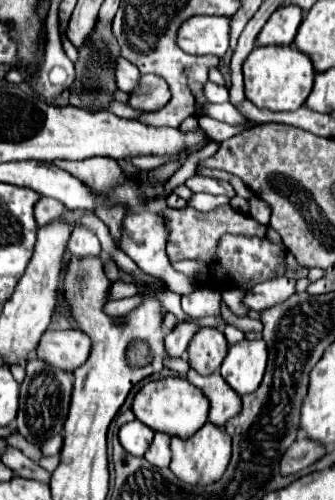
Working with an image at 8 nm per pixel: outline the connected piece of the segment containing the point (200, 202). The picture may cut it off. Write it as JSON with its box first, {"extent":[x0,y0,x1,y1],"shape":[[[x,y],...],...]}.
{"extent":[187,193,229,211],"shape":[[[193,193],[191,199],[187,201],[191,207],[199,209],[199,211],[211,211],[219,205],[229,203],[229,199],[225,195],[207,195],[207,193]]]}

